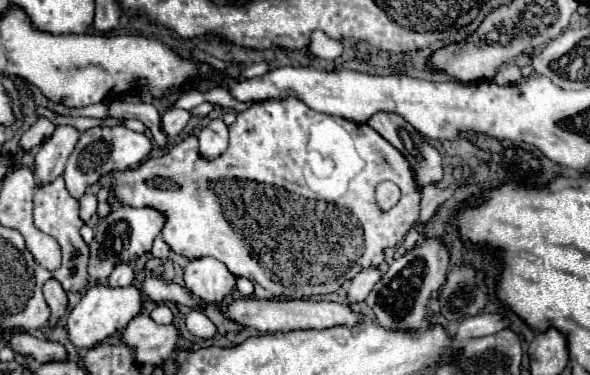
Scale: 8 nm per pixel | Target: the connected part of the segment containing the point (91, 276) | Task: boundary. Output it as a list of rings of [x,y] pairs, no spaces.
[[[120,206],[118,210],[110,212],[106,218],[100,218],[96,224],[96,232],[92,242],[88,242],[90,258],[88,258],[88,280],[100,282],[110,276],[114,266],[126,262],[132,264],[140,256],[148,254],[152,250],[154,238],[162,232],[162,226],[166,222],[166,216],[160,210],[154,210],[152,206],[134,208],[134,206]]]

